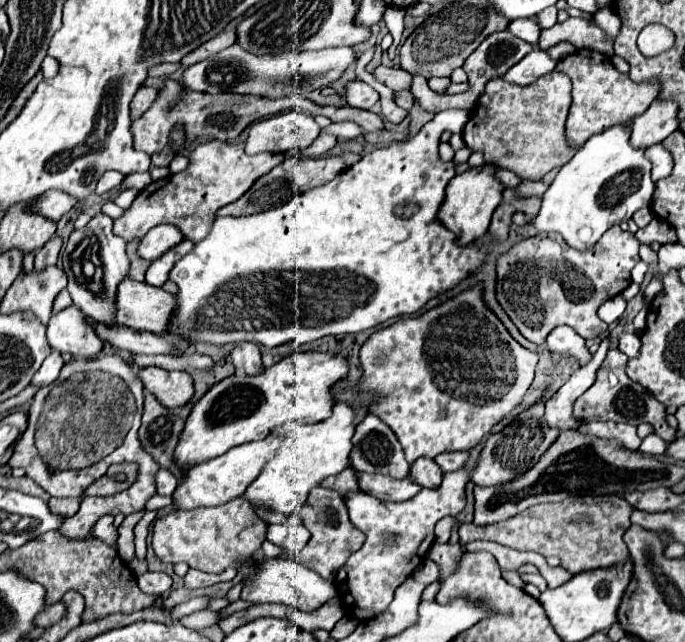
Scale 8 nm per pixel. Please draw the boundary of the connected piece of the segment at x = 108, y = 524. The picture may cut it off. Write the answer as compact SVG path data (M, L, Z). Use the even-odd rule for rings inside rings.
M104 515L102 519L98 519L98 523L94 523L92 535L94 535L94 537L98 537L98 539L104 539L106 543L116 545L118 533L116 533L116 527L112 525L112 521L114 521L114 517L112 517L112 515Z

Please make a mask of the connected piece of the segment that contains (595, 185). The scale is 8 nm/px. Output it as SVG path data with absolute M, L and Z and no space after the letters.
M616 125L608 127L602 133L592 135L578 153L558 171L556 179L548 187L542 199L540 213L532 219L532 225L538 231L554 231L564 237L564 241L574 249L588 249L592 247L612 225L620 225L624 219L628 221L638 209L648 207L654 191L654 181L650 179L652 163L644 155L646 149L636 149L630 143L630 127L628 125Z

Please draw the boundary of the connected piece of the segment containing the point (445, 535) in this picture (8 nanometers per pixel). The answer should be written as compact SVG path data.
M444 517L442 521L438 521L438 525L436 525L436 541L438 543L448 543L452 525L454 525L454 517Z

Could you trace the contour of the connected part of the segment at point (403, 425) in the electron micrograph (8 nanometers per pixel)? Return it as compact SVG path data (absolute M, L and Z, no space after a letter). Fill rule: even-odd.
M474 287L420 317L406 317L380 329L362 345L360 361L364 367L360 387L382 395L370 411L396 433L406 461L414 463L420 457L432 459L446 451L468 451L488 437L490 429L526 395L538 355L508 335L498 317L482 303L482 289Z

